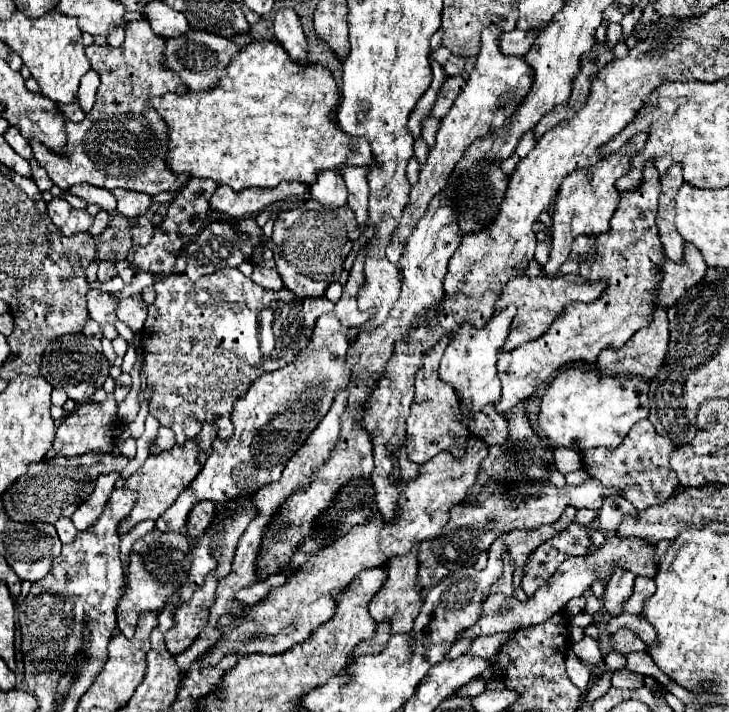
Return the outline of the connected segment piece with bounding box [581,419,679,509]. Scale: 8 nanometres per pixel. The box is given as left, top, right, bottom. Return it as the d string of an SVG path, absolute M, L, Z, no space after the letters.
M641 419L631 427L629 435L615 451L587 449L585 453L581 453L581 461L585 471L593 479L601 481L605 487L617 489L627 501L635 505L635 509L647 509L651 505L667 501L669 493L673 493L675 487L679 485L677 475L669 465L669 457L673 449L675 445L669 439L661 437L649 419Z

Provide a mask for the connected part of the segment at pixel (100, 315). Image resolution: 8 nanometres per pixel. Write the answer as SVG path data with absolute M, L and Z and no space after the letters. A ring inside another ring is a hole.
M89 289L89 293L87 293L87 309L89 309L89 317L93 321L97 321L99 325L117 321L117 317L115 317L117 301L109 293Z

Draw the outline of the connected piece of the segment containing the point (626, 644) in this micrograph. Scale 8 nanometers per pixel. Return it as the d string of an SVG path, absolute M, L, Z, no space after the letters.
M621 629L613 635L609 635L609 639L611 639L611 651L615 651L619 655L645 651L645 643L637 635L633 635L629 629Z

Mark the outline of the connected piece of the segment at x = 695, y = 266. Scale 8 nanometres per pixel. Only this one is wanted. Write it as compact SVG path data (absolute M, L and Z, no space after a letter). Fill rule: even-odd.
M685 241L683 261L675 263L675 261L665 259L661 263L661 269L657 269L663 273L661 285L657 285L657 289L659 289L657 305L663 305L663 307L673 305L681 297L681 293L685 293L697 281L701 281L701 277L705 275L705 269L707 269L707 265L701 257L701 251L693 243Z

